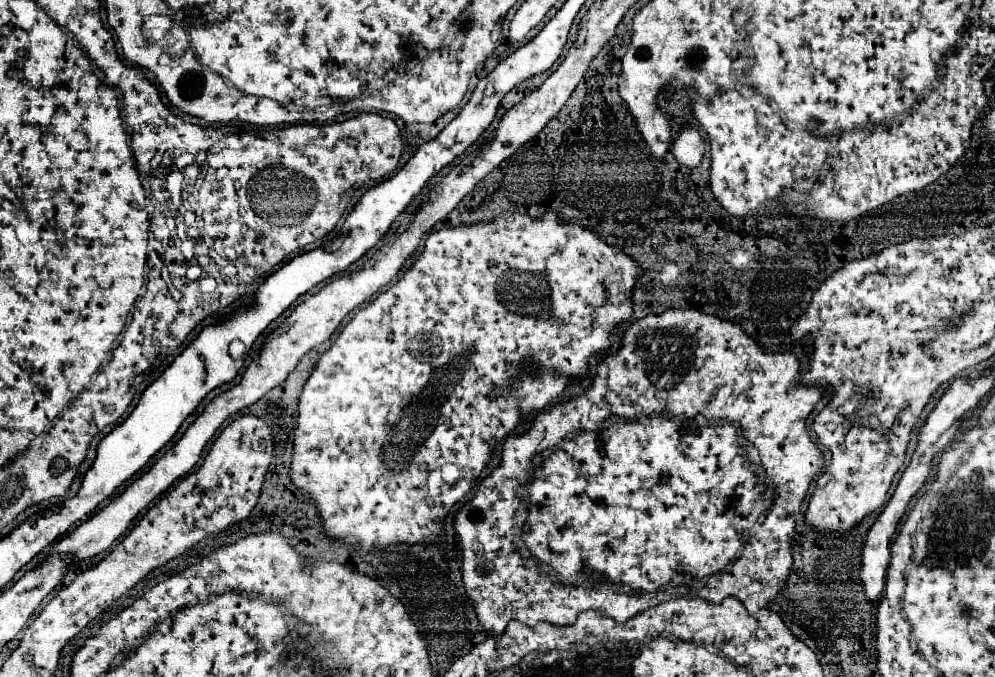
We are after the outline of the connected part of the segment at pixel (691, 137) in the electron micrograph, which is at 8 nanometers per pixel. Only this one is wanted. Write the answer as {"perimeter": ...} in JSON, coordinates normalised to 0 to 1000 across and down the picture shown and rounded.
{"perimeter":[[[687,185],[683,199],[677,208],[675,226],[683,244],[693,247],[693,250],[702,247],[708,232],[708,205],[702,196],[702,191],[695,185]]]}

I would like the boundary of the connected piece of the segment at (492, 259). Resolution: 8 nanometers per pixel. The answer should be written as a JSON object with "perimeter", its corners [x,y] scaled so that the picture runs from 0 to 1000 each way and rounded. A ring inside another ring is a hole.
{"perimeter":[[[551,312],[543,323],[533,323],[525,315],[509,315],[501,318],[494,329],[452,335],[432,344],[426,359],[426,368],[416,380],[404,412],[400,412],[394,424],[380,436],[370,453],[362,456],[356,471],[344,486],[336,510],[322,527],[302,583],[299,631],[295,637],[295,678],[291,690],[293,713],[318,740],[318,749],[326,770],[326,787],[338,796],[346,796],[362,817],[368,817],[376,805],[388,808],[394,802],[444,802],[444,767],[450,761],[454,746],[460,743],[476,719],[476,710],[482,705],[496,660],[517,637],[523,622],[523,613],[547,604],[551,595],[565,583],[573,560],[589,554],[591,527],[611,516],[613,486],[635,465],[633,436],[641,406],[643,394],[635,380],[609,362],[591,338],[565,329],[557,312]],[[529,530],[539,530],[545,539],[547,551],[541,557],[527,554],[523,563],[517,563],[517,557],[525,545],[523,539]],[[496,575],[509,578],[505,583],[513,589],[513,613],[505,607],[509,589],[501,589],[501,595],[498,589],[492,589],[492,581]]]}

